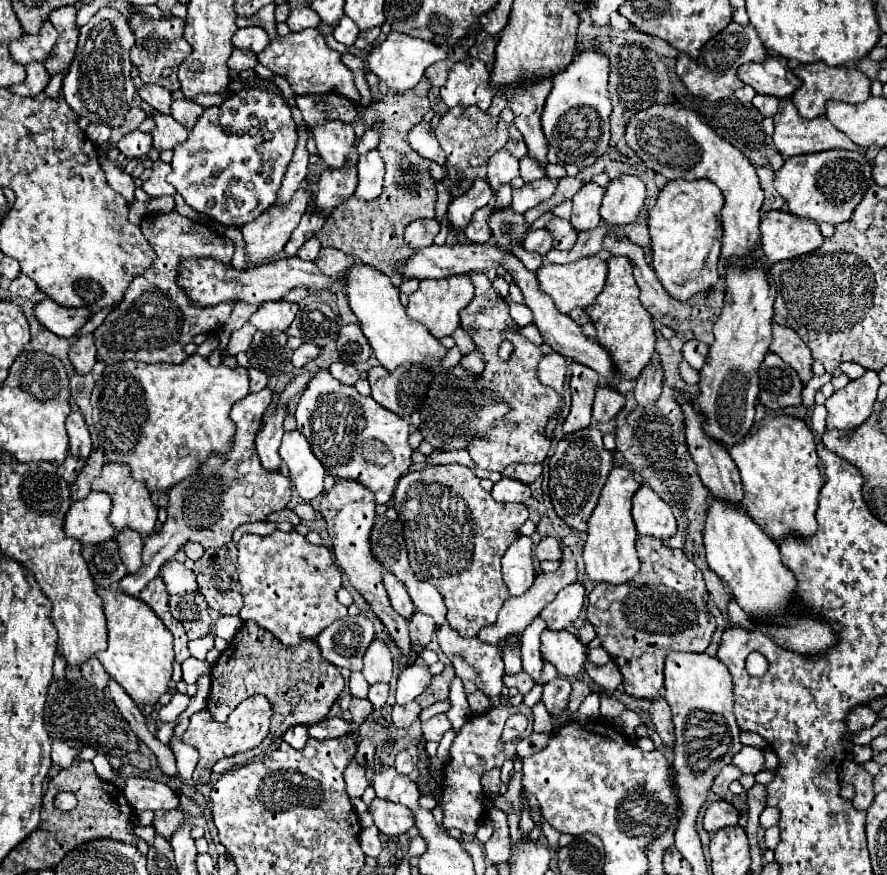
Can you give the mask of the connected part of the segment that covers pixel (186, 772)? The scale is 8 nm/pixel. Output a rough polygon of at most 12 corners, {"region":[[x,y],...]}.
{"region":[[174,740],[180,778],[190,780],[196,764],[196,748]]}

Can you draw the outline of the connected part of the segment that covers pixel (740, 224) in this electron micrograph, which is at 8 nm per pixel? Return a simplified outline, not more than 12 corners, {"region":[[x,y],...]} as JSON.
{"region":[[654,104],[626,144],[668,180],[724,194],[722,264],[760,242],[752,162],[702,114]]}

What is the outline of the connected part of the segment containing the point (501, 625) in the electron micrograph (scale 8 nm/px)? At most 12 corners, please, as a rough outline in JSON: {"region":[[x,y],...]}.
{"region":[[576,562],[540,572],[522,596],[504,602],[498,620],[478,640],[500,640],[524,628],[576,580]]}

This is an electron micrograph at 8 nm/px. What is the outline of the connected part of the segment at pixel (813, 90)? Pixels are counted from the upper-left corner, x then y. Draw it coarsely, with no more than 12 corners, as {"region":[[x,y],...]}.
{"region":[[796,64],[802,86],[792,102],[802,118],[826,100],[858,104],[870,80],[858,68]]}

